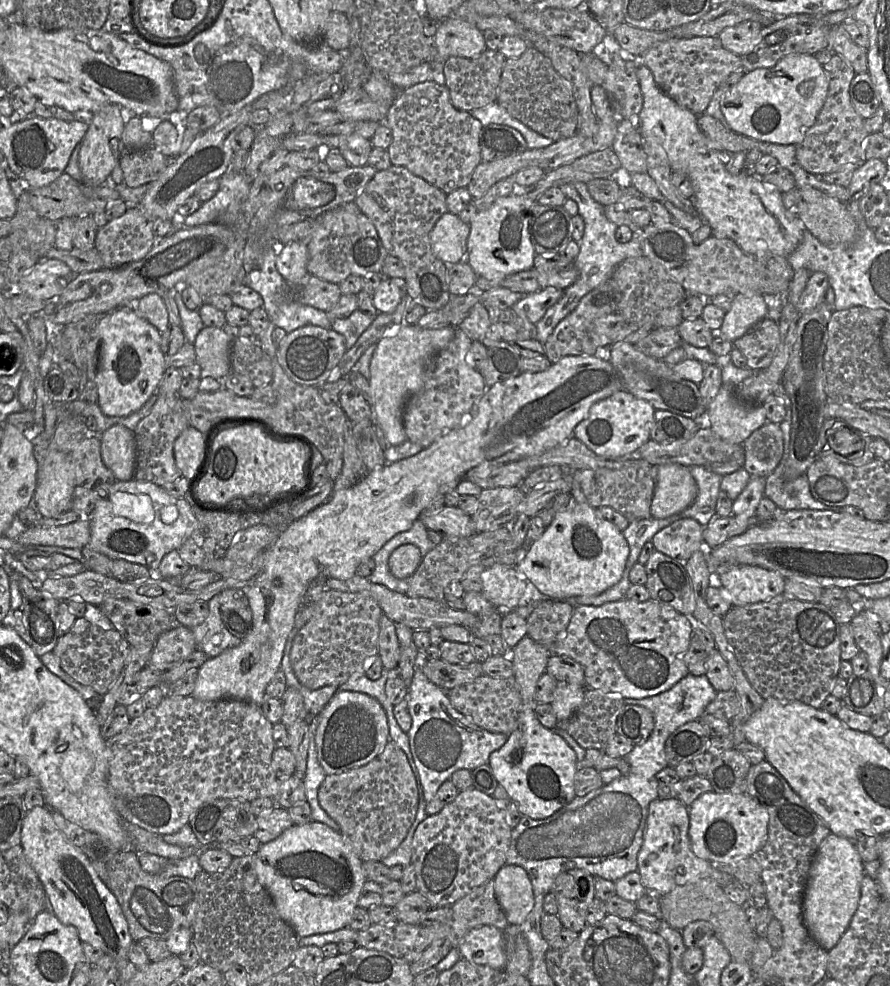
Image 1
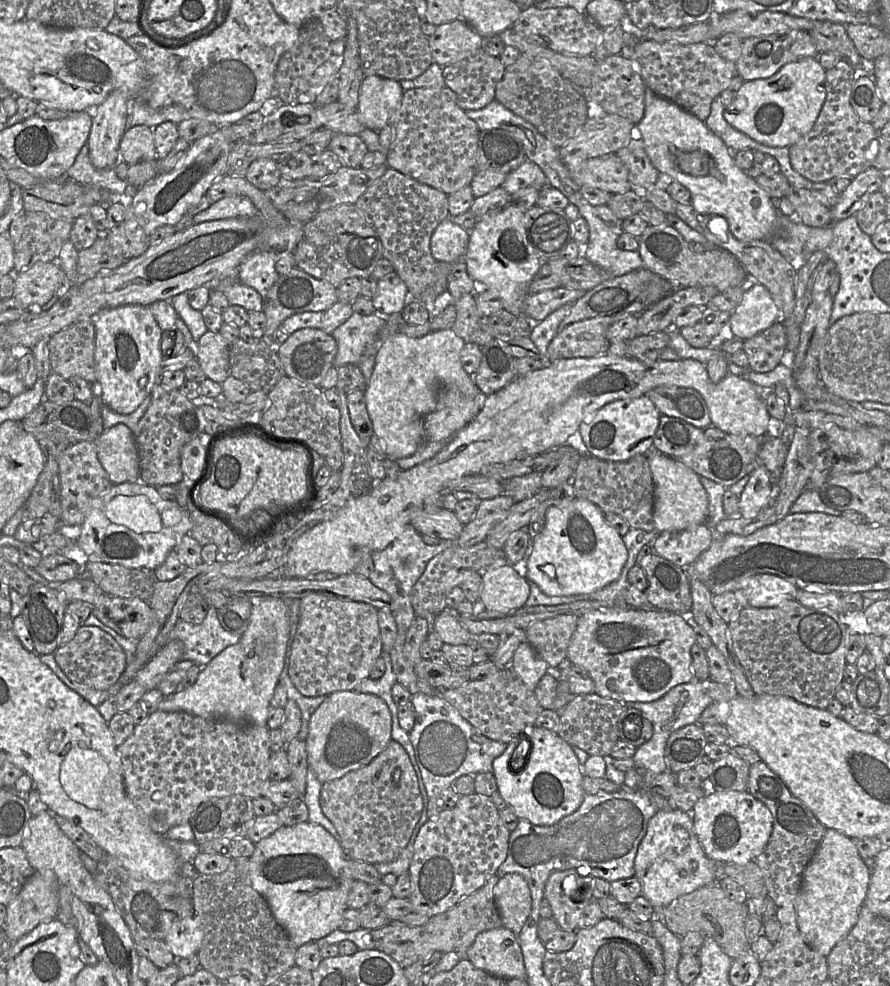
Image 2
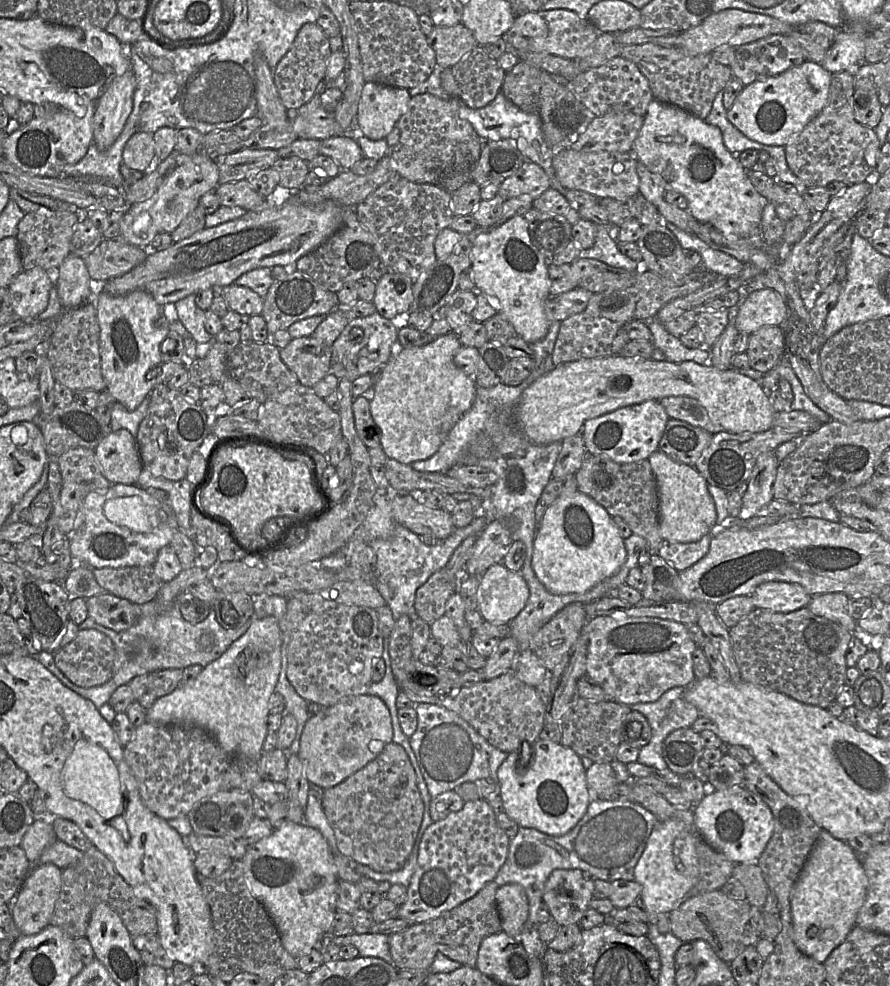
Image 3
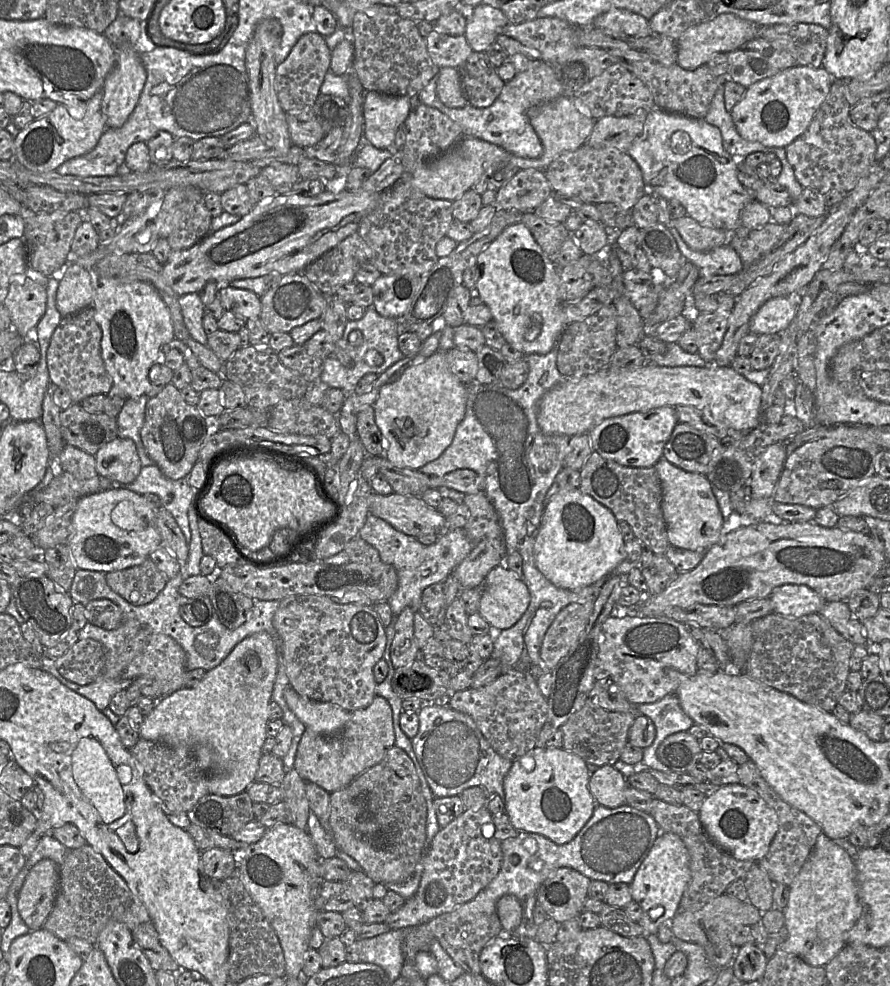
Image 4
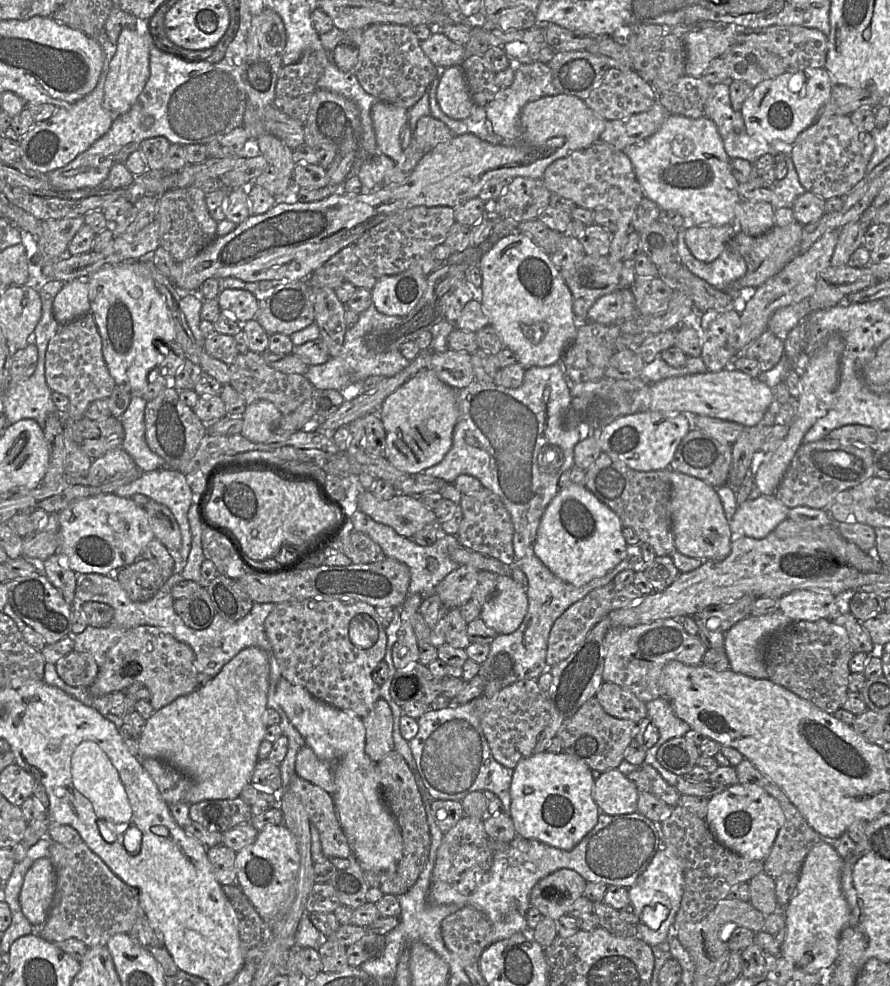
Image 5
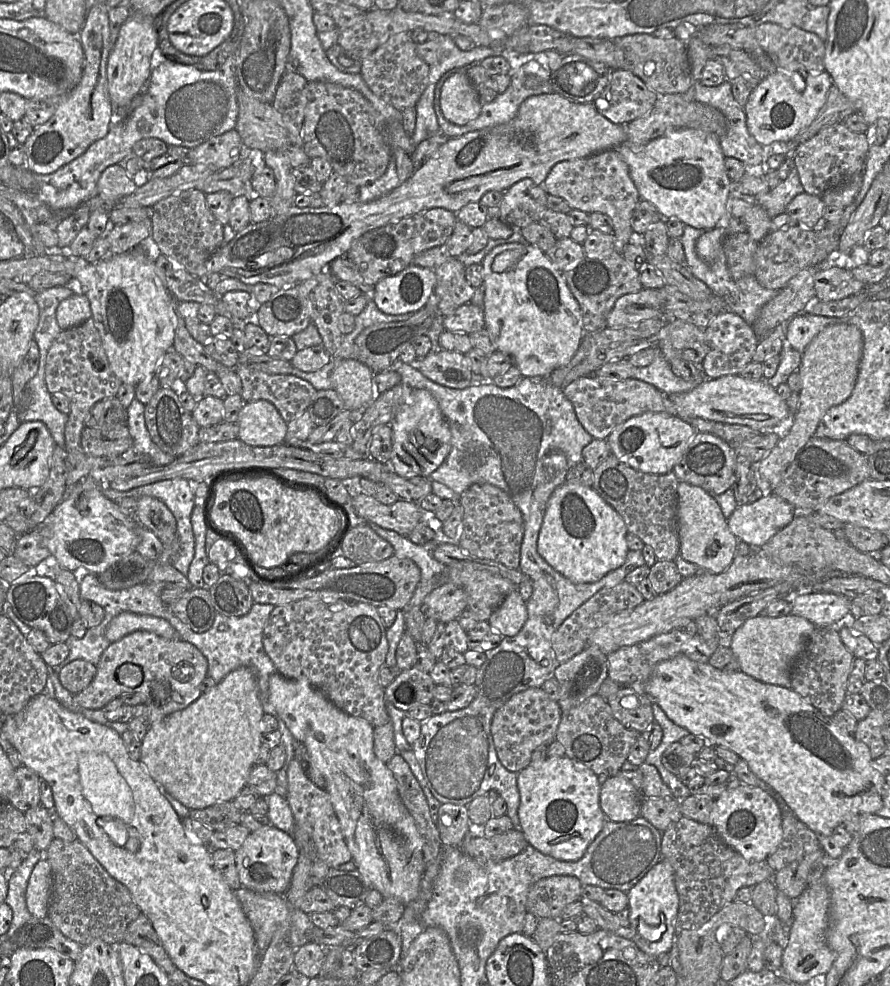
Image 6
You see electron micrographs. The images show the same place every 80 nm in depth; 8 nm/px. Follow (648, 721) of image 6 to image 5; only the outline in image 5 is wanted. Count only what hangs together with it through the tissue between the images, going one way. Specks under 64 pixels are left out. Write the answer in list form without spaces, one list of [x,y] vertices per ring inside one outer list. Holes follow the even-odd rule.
[[[603,682],[595,698],[612,717],[631,720],[637,724],[648,716],[646,703],[616,684]]]

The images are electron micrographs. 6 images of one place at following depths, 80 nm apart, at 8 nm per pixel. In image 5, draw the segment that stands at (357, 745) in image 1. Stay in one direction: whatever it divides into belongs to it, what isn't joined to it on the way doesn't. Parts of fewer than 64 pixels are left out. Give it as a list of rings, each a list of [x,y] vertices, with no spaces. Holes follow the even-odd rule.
[[[379,698],[371,712],[361,719],[365,727],[365,753],[376,764],[394,749],[392,713]],[[303,745],[296,755],[295,774],[331,795],[335,792],[333,766],[321,760],[308,745]]]

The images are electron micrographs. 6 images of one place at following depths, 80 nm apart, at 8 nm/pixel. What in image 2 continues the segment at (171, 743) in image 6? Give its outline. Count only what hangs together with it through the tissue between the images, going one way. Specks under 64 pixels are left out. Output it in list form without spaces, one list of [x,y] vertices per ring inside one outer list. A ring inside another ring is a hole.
[[[273,596],[262,597],[264,599],[260,604],[252,605],[249,626],[240,641],[224,649],[206,664],[192,686],[165,697],[157,710],[267,725],[270,700],[283,670],[290,626],[285,601]]]

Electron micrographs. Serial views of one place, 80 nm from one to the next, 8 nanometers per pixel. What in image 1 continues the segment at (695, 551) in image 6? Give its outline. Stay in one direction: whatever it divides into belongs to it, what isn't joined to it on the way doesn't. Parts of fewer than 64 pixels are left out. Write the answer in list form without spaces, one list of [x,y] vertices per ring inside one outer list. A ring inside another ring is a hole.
[[[673,463],[657,466],[652,517],[663,519],[682,512],[695,501],[697,493],[697,484],[688,467]]]

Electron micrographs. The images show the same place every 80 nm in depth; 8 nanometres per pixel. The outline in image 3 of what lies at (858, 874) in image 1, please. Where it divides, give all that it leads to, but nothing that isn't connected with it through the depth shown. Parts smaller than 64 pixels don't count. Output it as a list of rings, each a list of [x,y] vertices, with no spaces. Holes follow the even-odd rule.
[[[822,829],[791,892],[793,938],[797,948],[823,963],[849,935],[868,891],[868,879],[854,849]]]

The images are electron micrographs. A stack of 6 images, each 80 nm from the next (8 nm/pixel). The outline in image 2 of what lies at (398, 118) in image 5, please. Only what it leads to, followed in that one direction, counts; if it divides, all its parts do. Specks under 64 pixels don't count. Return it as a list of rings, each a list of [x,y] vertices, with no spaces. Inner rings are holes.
[[[365,76],[359,95],[357,114],[367,129],[379,132],[399,109],[404,90],[398,81]]]

